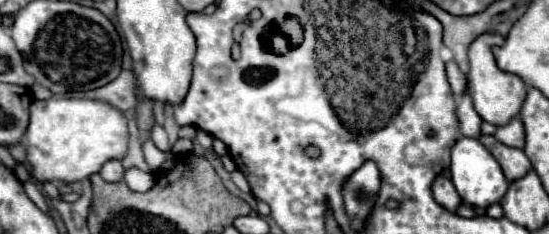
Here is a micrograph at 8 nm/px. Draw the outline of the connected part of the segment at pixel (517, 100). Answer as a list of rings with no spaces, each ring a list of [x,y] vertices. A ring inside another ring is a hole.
[[[484,32],[480,34],[468,48],[468,60],[470,60],[470,72],[468,72],[468,90],[474,100],[476,112],[482,116],[482,120],[498,126],[506,124],[506,120],[514,118],[518,114],[518,108],[522,106],[522,100],[526,98],[526,84],[520,76],[504,72],[498,68],[490,48],[494,44],[502,44],[502,36],[496,32]]]

